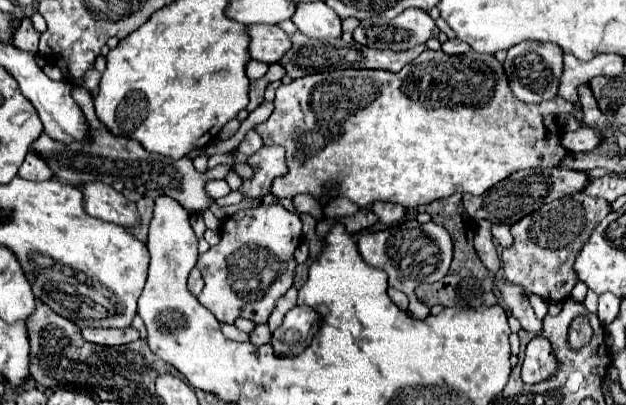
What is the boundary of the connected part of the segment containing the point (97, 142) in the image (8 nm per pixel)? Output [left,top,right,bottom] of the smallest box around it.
[33,130,233,212]

